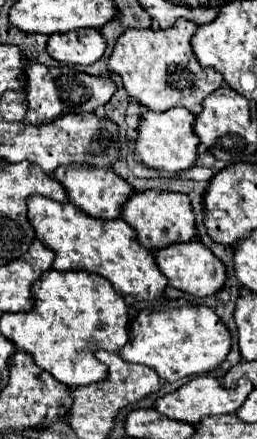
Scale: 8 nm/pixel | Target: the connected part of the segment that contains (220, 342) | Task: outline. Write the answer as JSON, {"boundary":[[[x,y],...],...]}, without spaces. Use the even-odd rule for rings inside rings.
{"boundary":[[[185,299],[169,301],[161,311],[145,315],[141,313],[131,323],[133,339],[121,349],[121,359],[127,363],[141,363],[151,369],[163,381],[177,381],[189,375],[201,375],[219,367],[231,351],[231,333],[213,309],[193,305]]]}

